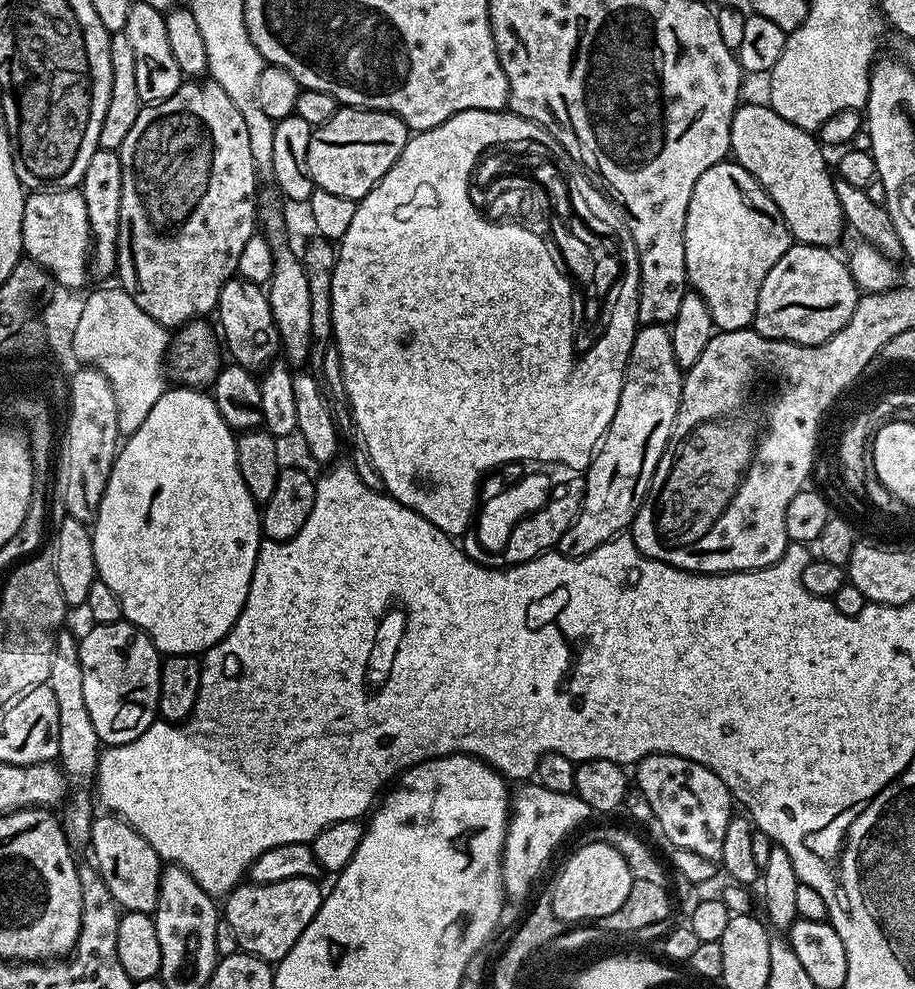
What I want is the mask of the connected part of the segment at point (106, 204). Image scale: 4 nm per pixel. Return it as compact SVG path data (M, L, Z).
M99 147L86 165L86 174L78 186L82 198L86 198L86 214L90 218L92 247L88 262L88 274L93 281L108 282L117 275L116 255L120 233L120 207L122 206L122 162L119 151L111 152Z

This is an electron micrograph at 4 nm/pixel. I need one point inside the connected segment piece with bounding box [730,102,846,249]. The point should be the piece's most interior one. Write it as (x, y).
(788, 162)

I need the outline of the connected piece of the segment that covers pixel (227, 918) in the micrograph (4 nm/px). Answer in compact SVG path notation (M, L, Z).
M286 878L282 882L253 884L241 882L227 893L222 904L222 920L234 930L237 949L260 956L269 962L279 962L298 942L302 930L310 926L318 914L322 888L313 878Z

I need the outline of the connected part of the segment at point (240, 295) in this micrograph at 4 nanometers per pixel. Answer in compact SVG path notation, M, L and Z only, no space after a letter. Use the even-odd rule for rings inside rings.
M243 278L226 281L220 291L219 312L218 328L227 355L228 352L232 355L229 356L231 363L242 366L250 373L260 374L281 355L280 331L270 310L267 291L261 285Z

